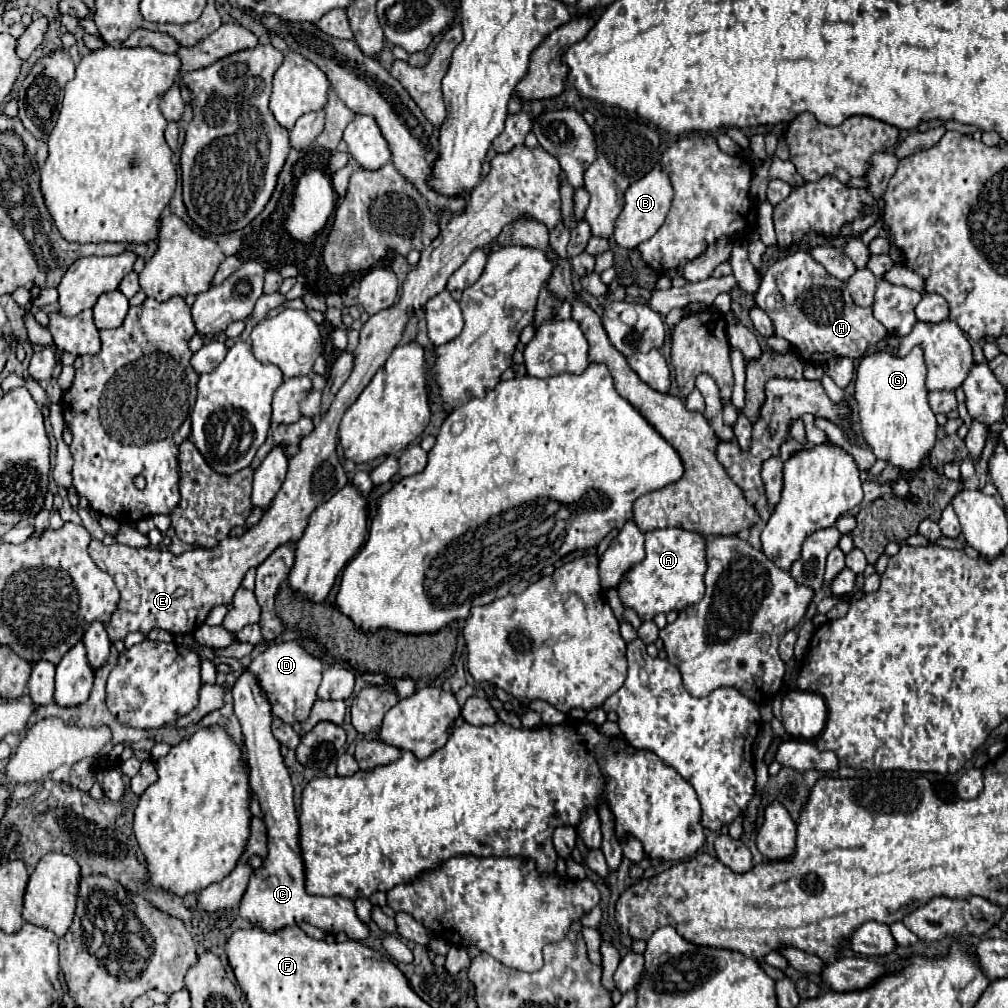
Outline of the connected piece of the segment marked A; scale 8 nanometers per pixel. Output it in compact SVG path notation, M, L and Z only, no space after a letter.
M681 527L653 529L645 533L645 553L647 557L631 567L623 577L619 589L619 599L625 607L637 611L643 621L651 621L659 613L683 611L689 605L699 603L705 593L703 575L707 571L705 559L705 537L697 531L687 531Z

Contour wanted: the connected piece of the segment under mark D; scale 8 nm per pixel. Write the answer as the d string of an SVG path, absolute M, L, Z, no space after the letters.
M297 641L267 647L249 663L247 671L255 675L259 687L263 689L273 717L279 717L287 725L303 723L309 717L311 707L317 701L317 687L321 683L321 659L307 653Z

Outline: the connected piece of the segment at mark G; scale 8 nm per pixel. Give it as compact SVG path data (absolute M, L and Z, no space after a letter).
M915 347L903 359L889 355L887 351L865 355L857 367L855 399L859 407L861 431L873 455L901 471L915 471L933 449L937 431L935 413L927 403L921 347Z

